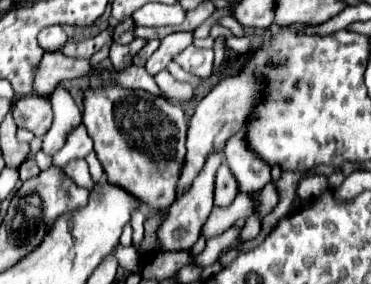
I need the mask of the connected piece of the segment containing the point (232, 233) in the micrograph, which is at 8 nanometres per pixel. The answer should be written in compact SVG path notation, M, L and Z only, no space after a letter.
M237 220L226 232L207 240L204 250L196 256L194 263L201 267L213 264L223 248L228 247L235 241L244 226L245 220Z

